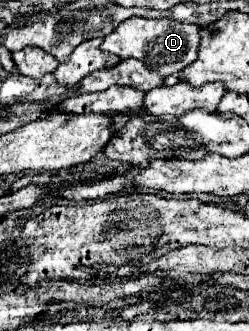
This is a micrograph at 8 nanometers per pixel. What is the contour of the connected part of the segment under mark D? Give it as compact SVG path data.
M129 18L121 22L101 44L103 52L115 54L119 58L135 58L143 60L147 68L155 70L161 76L179 74L183 68L187 68L191 62L197 60L199 52L199 26L177 22L177 20L145 20L145 18Z

